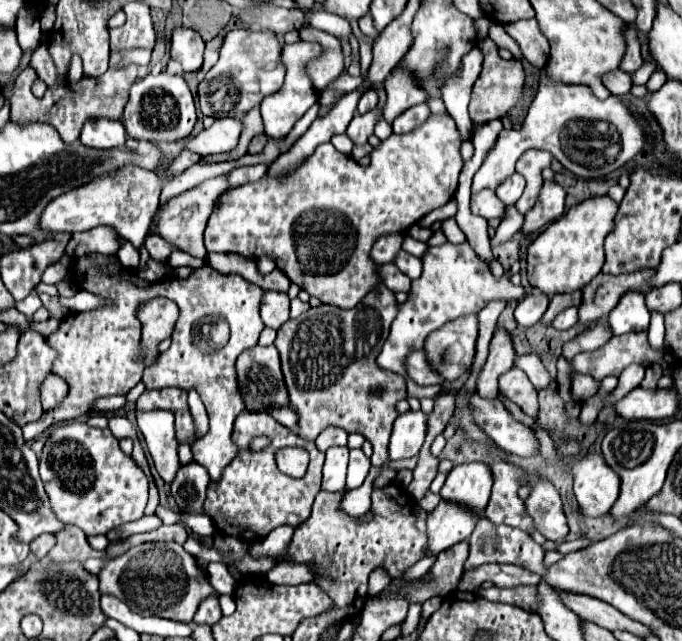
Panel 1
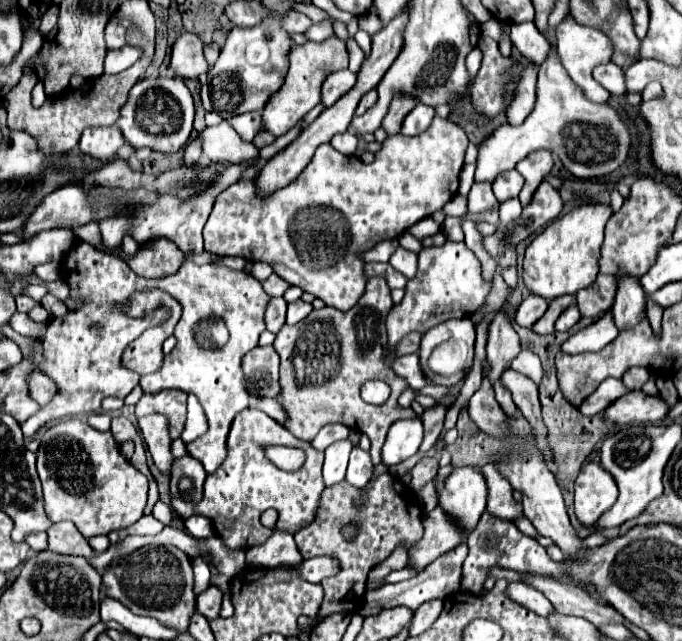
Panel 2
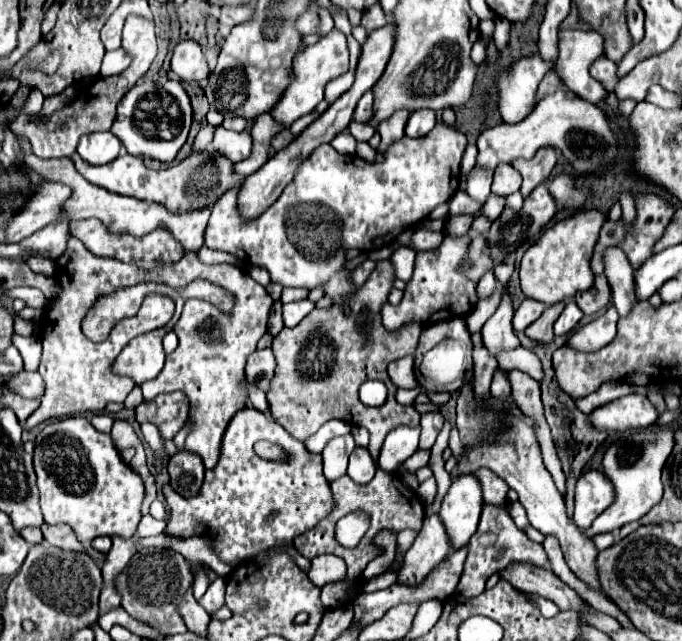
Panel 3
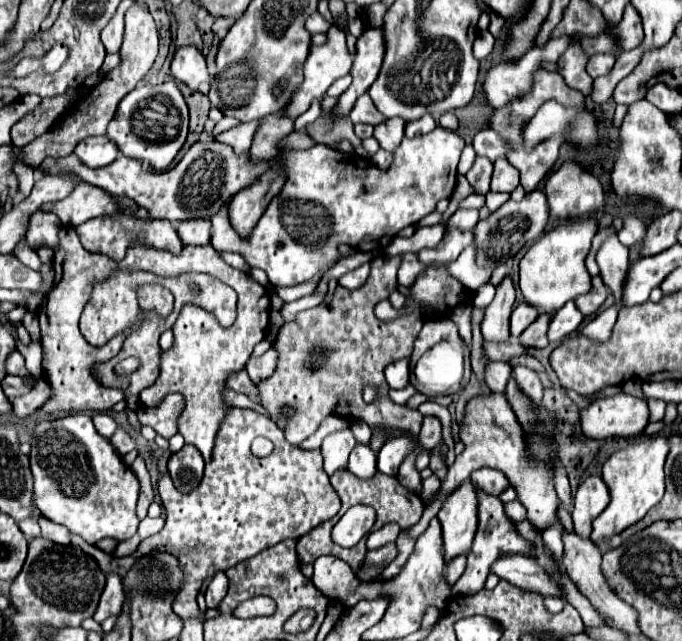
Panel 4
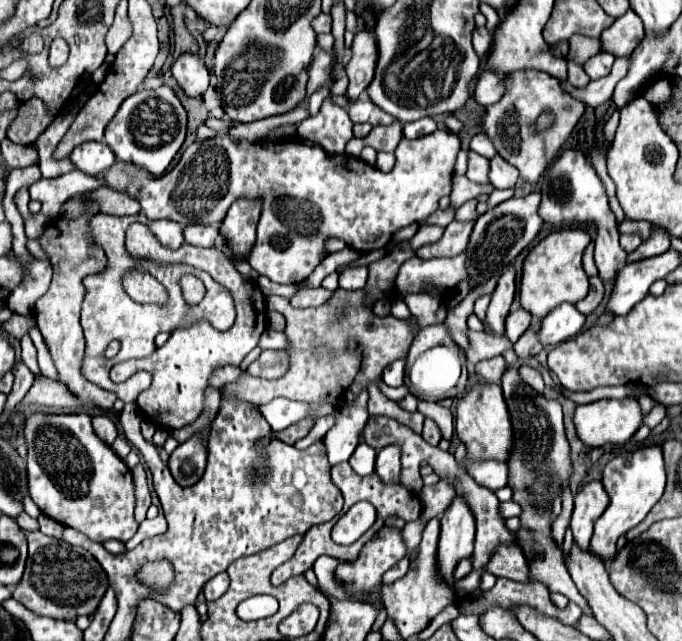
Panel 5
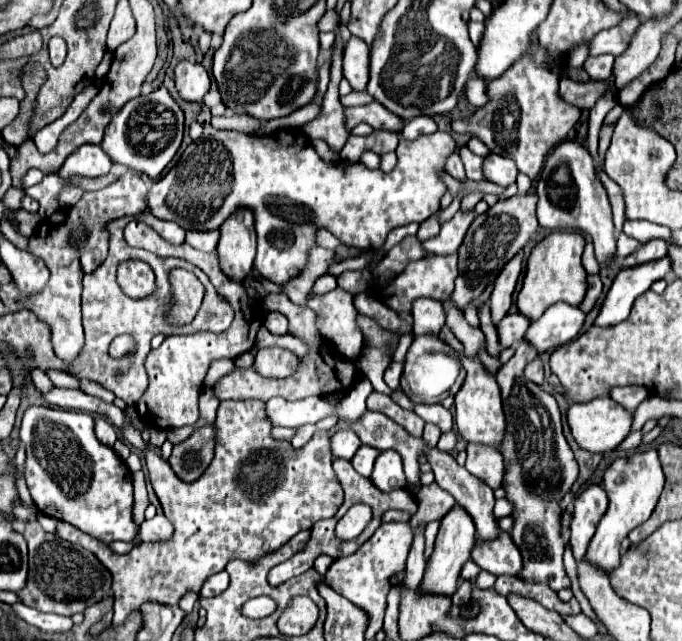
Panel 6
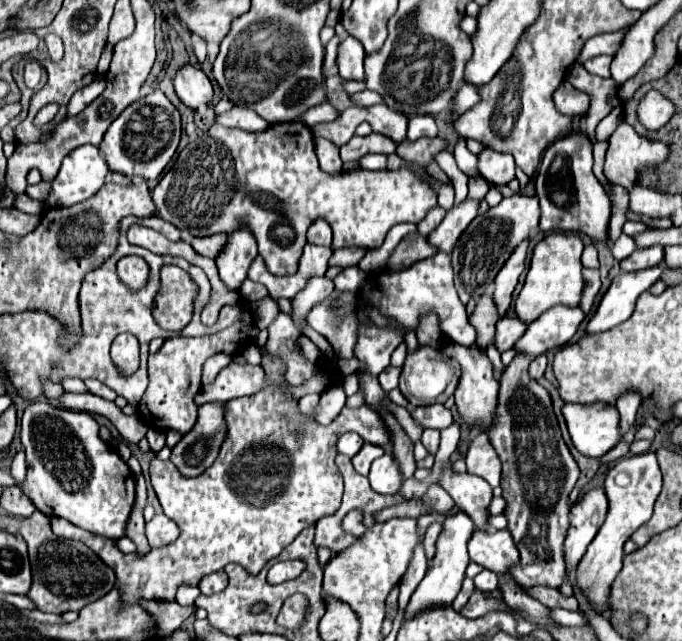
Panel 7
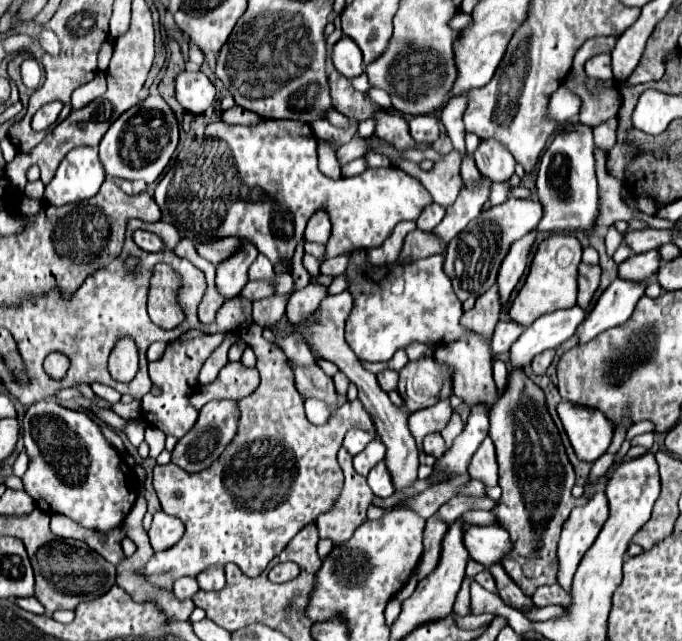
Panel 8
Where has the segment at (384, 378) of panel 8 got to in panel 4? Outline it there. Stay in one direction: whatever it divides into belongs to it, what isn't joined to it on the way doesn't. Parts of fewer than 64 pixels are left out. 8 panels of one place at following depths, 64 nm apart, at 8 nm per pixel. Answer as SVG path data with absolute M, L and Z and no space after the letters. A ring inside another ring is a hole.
M398 360L398 362L392 362L386 370L386 382L390 388L404 388L408 386L408 380L410 380L410 364L408 360Z

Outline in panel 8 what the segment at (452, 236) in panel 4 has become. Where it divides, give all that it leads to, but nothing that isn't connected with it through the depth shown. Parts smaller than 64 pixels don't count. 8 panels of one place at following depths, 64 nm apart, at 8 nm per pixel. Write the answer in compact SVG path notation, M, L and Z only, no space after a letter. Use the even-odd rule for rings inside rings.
M482 176L480 184L474 186L474 188L464 186L460 190L456 202L446 208L444 220L432 232L436 236L444 238L446 242L452 240L454 236L458 236L468 226L468 222L474 220L480 214L484 202L490 196L490 186L492 186L492 180L488 180L486 176Z

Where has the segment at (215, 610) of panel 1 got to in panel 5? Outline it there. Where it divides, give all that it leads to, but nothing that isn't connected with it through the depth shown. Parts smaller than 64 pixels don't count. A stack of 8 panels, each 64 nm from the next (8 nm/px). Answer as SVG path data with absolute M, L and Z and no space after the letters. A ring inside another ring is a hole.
M220 572L220 574L216 574L214 578L210 578L210 580L206 582L206 586L204 586L206 602L212 602L212 600L216 600L218 596L222 596L222 594L228 590L228 584L230 584L230 580L228 580L228 574L226 574L226 572Z

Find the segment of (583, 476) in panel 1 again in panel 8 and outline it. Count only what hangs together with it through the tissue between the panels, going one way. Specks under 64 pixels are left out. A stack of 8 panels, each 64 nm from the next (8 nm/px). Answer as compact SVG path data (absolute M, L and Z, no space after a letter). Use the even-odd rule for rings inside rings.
M598 492L590 498L586 506L574 508L570 518L564 522L558 550L556 550L556 556L558 556L558 576L556 578L558 578L558 584L566 592L570 592L576 566L580 564L584 552L594 544L606 518L608 518L606 494Z

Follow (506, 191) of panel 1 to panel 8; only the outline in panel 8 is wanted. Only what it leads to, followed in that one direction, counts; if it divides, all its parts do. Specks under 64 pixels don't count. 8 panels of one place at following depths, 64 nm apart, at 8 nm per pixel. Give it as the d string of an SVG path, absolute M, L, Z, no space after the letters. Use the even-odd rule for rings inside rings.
M482 140L474 152L474 160L480 174L488 176L494 182L510 180L516 166L512 152L498 140Z

